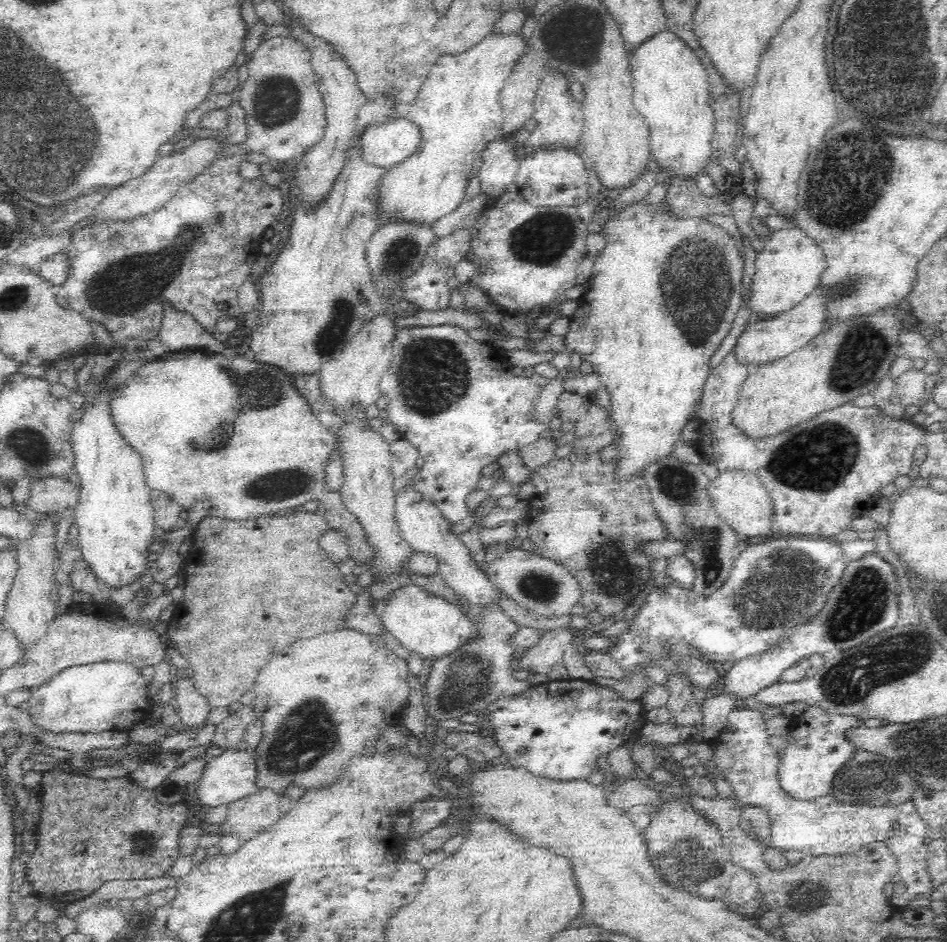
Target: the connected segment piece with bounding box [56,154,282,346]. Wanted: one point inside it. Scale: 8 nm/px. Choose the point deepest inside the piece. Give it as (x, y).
(123, 273)

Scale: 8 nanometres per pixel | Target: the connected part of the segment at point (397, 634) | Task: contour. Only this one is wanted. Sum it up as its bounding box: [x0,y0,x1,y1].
[381,583,470,660]

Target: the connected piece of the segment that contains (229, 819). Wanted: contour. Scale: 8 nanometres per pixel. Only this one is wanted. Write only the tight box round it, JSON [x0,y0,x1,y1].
[220,789,283,840]

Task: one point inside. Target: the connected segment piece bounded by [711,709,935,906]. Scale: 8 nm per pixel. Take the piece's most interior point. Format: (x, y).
(824, 826)

